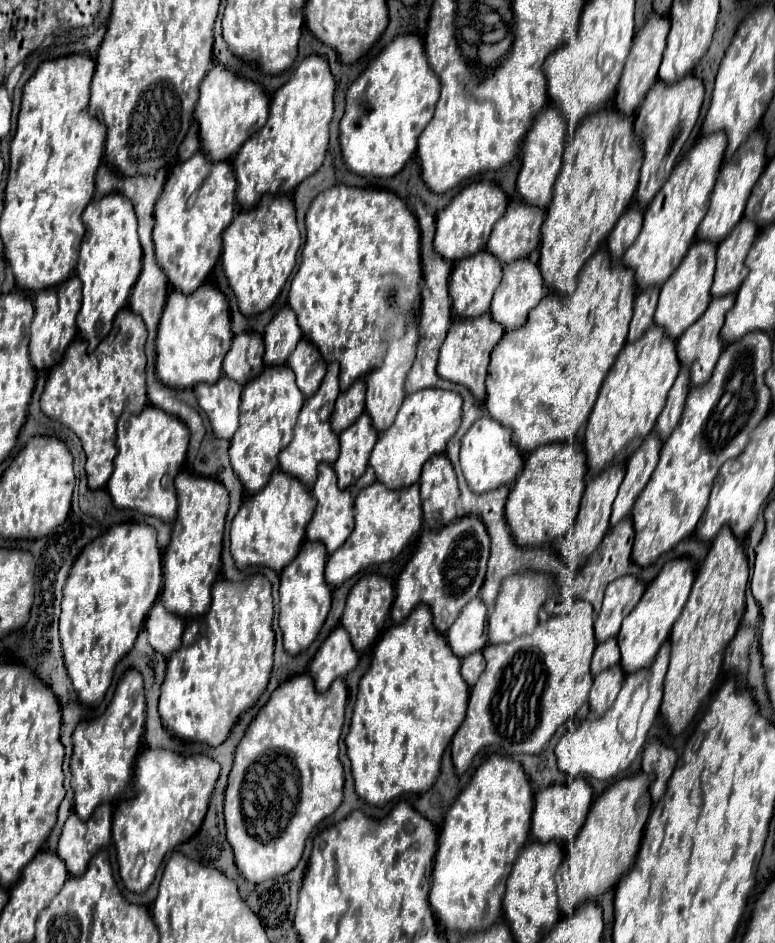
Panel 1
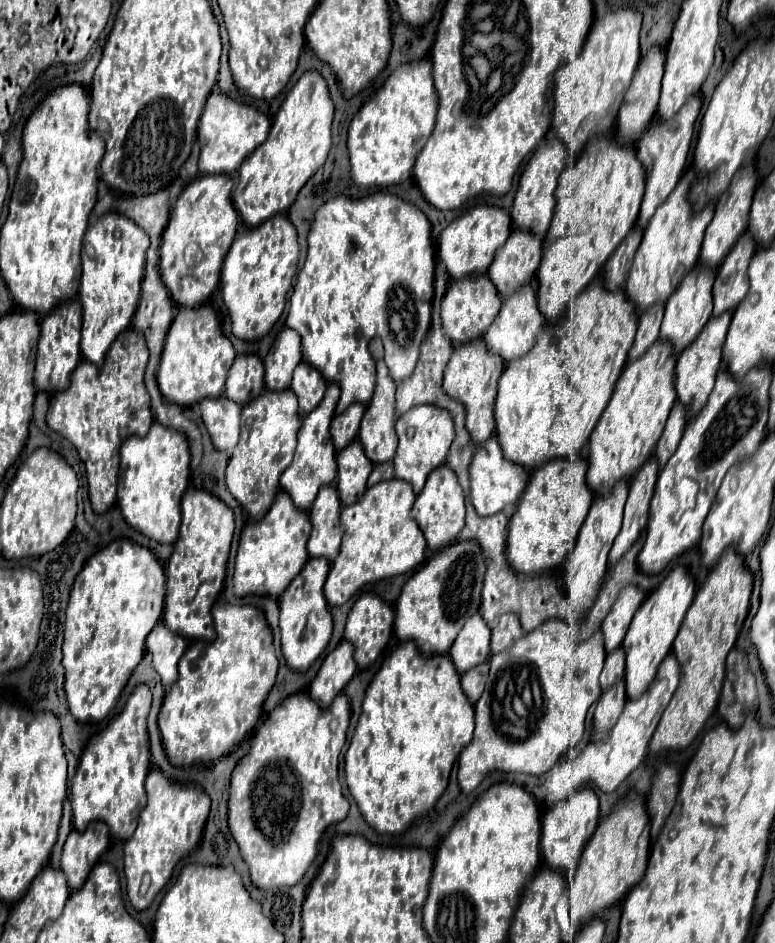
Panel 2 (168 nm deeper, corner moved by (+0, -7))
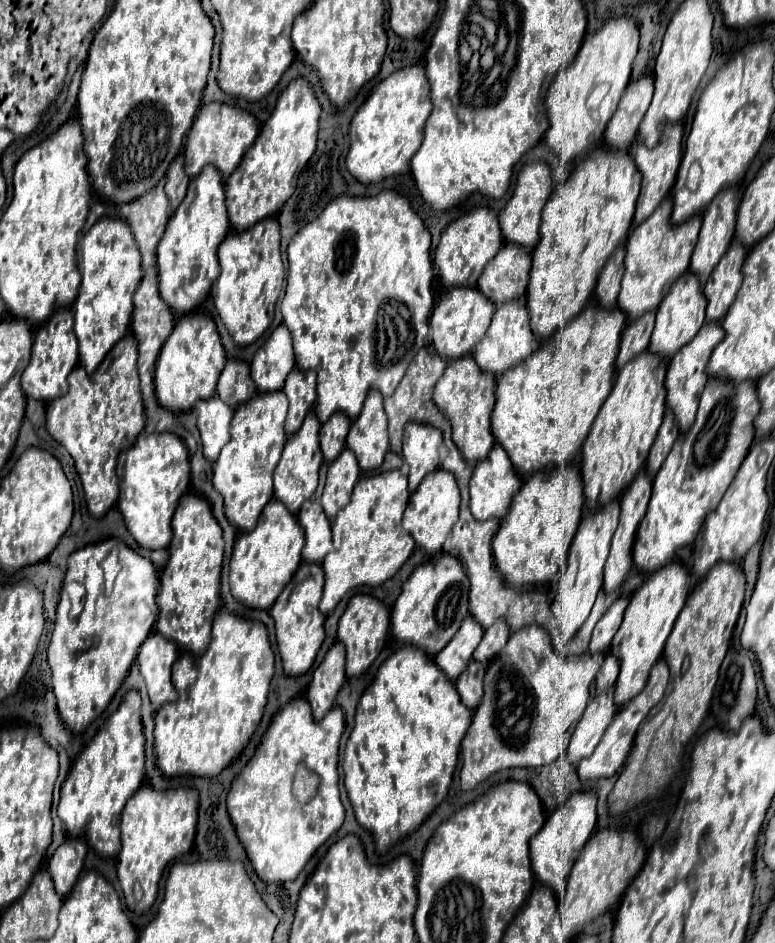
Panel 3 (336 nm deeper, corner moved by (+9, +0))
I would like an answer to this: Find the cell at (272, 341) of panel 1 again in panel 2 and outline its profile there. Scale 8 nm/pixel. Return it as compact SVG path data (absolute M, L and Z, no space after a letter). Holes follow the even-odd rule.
M284 327L264 359L266 387L272 391L280 391L288 387L292 379L292 371L300 361L302 361L300 335L294 329Z

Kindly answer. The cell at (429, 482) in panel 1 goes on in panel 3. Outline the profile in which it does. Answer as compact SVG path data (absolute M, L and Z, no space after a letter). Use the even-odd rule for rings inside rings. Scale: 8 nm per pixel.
M437 468L421 482L417 492L409 496L409 504L407 504L407 510L403 512L401 526L407 534L413 536L415 544L423 552L427 552L429 556L435 556L443 552L443 544L457 520L457 512L459 512L459 488L455 484L455 476Z

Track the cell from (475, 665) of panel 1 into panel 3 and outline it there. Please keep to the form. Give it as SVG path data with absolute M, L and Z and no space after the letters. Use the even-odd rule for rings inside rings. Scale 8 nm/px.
M471 660L471 664L467 666L467 670L463 672L463 676L459 676L459 680L455 682L457 692L463 700L463 704L469 710L475 710L483 698L483 676L485 676L487 666L479 664L475 660Z

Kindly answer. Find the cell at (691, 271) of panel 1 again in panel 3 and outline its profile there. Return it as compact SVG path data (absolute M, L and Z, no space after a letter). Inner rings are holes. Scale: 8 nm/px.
M685 272L669 290L669 294L663 298L661 306L657 308L657 322L655 322L655 330L651 336L651 344L649 344L649 352L659 354L665 360L671 360L675 356L675 352L679 352L687 342L691 342L695 338L695 334L699 332L699 328L705 322L705 306L707 300L703 296L703 288L699 284L699 280L695 278L693 272Z

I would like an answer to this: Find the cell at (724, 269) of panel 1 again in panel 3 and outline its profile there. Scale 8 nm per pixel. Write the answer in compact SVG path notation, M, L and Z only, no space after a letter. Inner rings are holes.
M733 242L727 250L727 256L719 262L719 268L711 274L711 280L705 284L705 298L707 298L707 322L721 322L727 314L729 306L733 304L737 290L741 286L741 264L747 256L743 244Z

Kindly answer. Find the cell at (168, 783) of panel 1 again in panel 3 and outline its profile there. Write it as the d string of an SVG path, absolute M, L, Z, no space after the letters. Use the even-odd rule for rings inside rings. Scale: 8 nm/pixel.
M141 786L135 796L125 804L123 816L121 816L121 842L123 848L119 852L119 864L117 864L117 878L121 882L127 906L143 914L147 912L159 894L159 880L163 876L165 866L175 860L181 854L187 854L195 840L195 824L197 824L197 790L191 788L177 788L177 790L151 790L151 786Z

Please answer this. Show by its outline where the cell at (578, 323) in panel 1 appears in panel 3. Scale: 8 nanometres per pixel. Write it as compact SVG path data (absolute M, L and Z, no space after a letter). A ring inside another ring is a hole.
M591 302L571 324L541 344L531 360L525 360L519 364L519 368L511 368L507 376L501 376L497 380L497 400L491 416L491 432L511 456L511 464L519 476L531 476L533 472L547 466L567 466L571 458L581 450L593 420L611 394L615 378L615 356L625 322L627 318L619 308L605 310Z

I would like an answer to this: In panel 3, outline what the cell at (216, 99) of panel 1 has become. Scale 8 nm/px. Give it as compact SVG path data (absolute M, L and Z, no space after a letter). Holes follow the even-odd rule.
M205 104L201 106L185 142L185 172L189 178L195 178L207 164L219 168L227 178L241 164L245 152L251 148L259 134L259 122L253 114L227 106L227 104Z

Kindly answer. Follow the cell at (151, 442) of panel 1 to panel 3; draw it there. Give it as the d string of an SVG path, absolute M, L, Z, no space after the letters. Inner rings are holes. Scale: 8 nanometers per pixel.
M155 432L149 436L139 434L137 442L127 452L119 454L117 474L121 480L119 510L135 542L147 550L169 548L173 538L171 518L179 498L189 488L191 476L189 454L185 444L169 432Z

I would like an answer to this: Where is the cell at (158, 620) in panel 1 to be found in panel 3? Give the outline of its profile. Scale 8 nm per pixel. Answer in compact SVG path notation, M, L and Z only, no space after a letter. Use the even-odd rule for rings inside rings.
M157 632L151 634L139 648L137 666L145 678L151 706L159 710L163 704L175 700L175 690L171 684L171 666L179 656L177 644L163 640Z

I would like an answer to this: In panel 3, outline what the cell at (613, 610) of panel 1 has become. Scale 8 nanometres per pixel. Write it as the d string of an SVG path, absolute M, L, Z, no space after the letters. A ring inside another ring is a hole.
M621 596L619 600L613 602L613 606L605 612L605 616L599 620L599 624L595 626L593 630L593 636L591 636L591 644L589 644L589 650L595 654L595 652L607 652L609 646L611 646L611 640L615 636L615 632L619 630L621 626L621 618L623 618L623 612L627 608L629 600L627 596Z

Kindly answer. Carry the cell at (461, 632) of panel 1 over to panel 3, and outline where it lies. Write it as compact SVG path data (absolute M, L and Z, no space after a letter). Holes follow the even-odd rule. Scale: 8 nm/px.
M467 616L467 620L463 620L459 632L453 636L453 640L435 656L435 662L439 664L439 668L447 674L449 680L457 680L459 674L467 668L473 650L479 646L483 636L483 628L479 628L479 624L475 624L475 620L471 620L471 616Z

